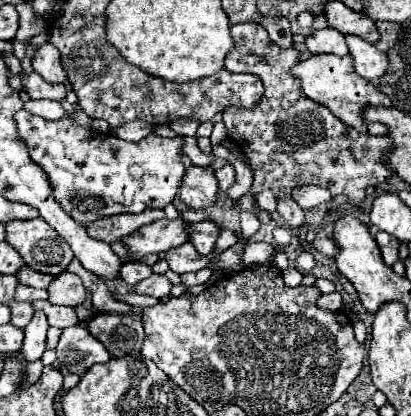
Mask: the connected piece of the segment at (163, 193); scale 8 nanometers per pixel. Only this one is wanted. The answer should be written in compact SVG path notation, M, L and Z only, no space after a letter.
M20 109L16 113L16 123L18 123L18 133L28 147L30 157L34 159L36 165L40 165L46 171L56 201L80 225L90 225L96 219L120 213L142 213L148 207L164 209L178 195L180 181L185 172L182 163L183 137L180 135L174 139L164 139L150 133L138 143L128 143L116 137L114 133L98 133L90 127L82 127L68 115L64 115L58 121L46 121L38 115L28 113L26 109Z

